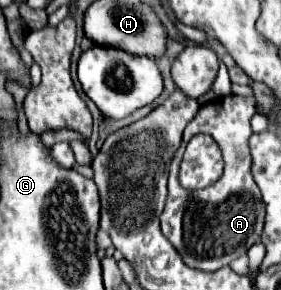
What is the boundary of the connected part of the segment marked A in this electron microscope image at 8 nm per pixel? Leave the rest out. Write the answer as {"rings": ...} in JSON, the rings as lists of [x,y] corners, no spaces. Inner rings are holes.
{"rings":[[[217,97],[215,101],[203,105],[197,117],[185,127],[183,143],[175,153],[168,176],[168,195],[165,209],[161,213],[161,231],[181,253],[183,261],[201,271],[217,271],[219,267],[229,265],[233,259],[247,253],[251,245],[259,241],[265,221],[265,205],[261,199],[261,191],[251,175],[251,151],[249,137],[253,135],[251,117],[257,113],[255,97]],[[197,133],[211,135],[225,161],[225,171],[219,183],[213,183],[207,189],[187,191],[179,183],[179,167],[183,158],[185,145]]]}

